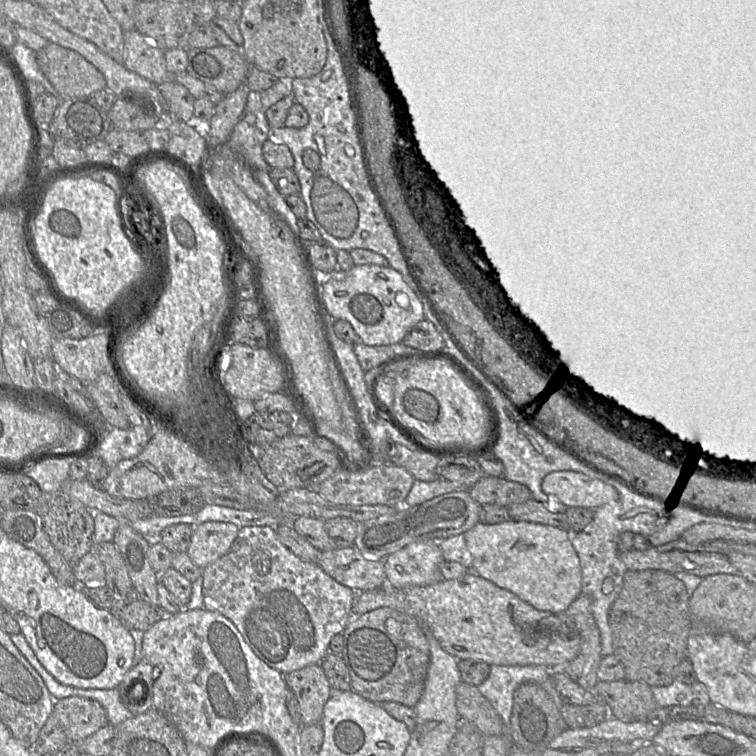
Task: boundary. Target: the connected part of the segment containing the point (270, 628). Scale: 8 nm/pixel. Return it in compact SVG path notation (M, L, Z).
M239 528L231 549L202 569L204 609L217 611L231 620L257 657L282 674L320 664L331 639L342 634L353 618L357 592L338 583L318 564L302 561L278 539L275 528Z

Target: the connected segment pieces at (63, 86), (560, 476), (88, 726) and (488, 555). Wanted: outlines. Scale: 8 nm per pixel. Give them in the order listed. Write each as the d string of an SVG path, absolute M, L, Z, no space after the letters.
M48 43L36 51L36 61L42 73L65 100L92 97L106 88L104 75L76 51Z
M555 471L549 473L542 481L542 490L547 495L553 495L557 502L566 508L582 507L595 509L605 504L619 500L618 491L602 480L592 479L587 475L574 471Z
M80 696L54 700L52 715L58 719L69 743L81 743L108 725L106 712L100 703Z
M509 520L500 524L478 522L464 533L466 547L473 557L472 569L480 577L512 592L539 611L563 613L581 593L579 558L571 544L572 532L549 525Z

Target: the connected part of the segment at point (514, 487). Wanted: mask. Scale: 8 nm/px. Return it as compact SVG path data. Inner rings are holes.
M485 476L469 488L468 492L480 505L494 504L506 508L533 499L526 486L503 477Z

